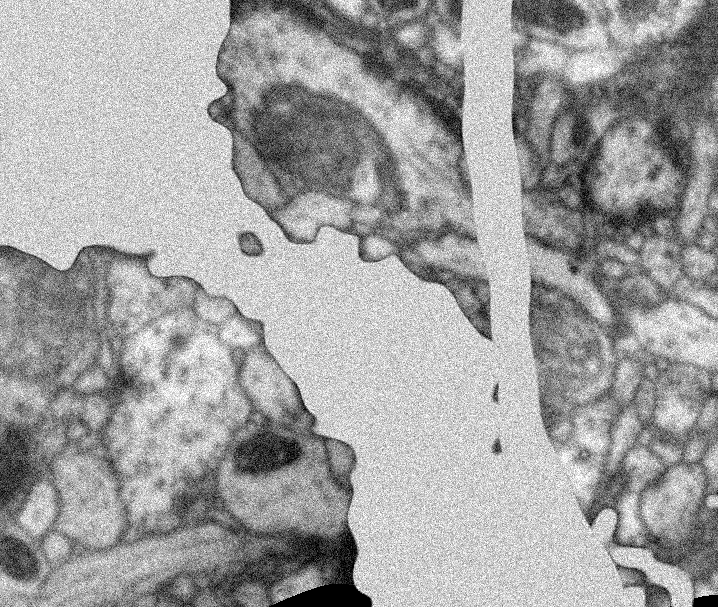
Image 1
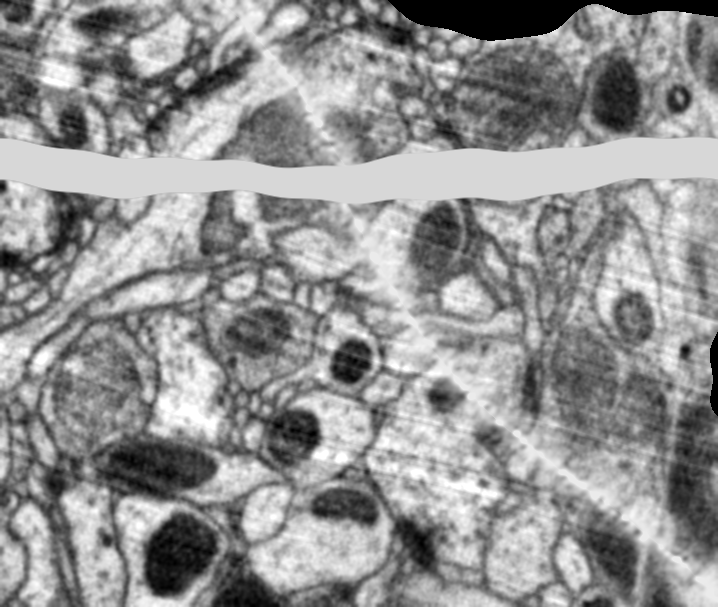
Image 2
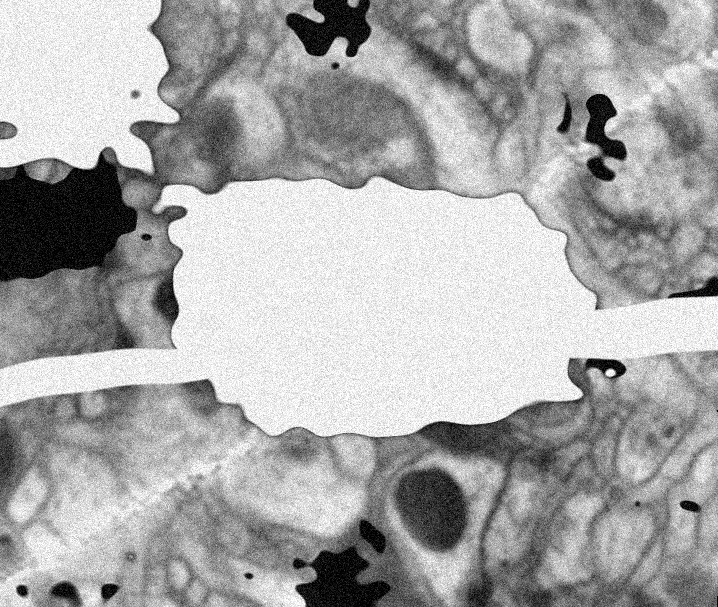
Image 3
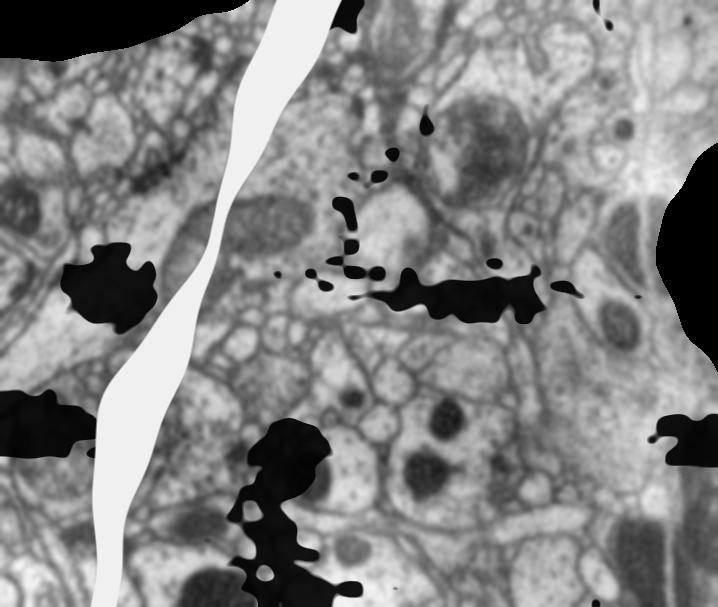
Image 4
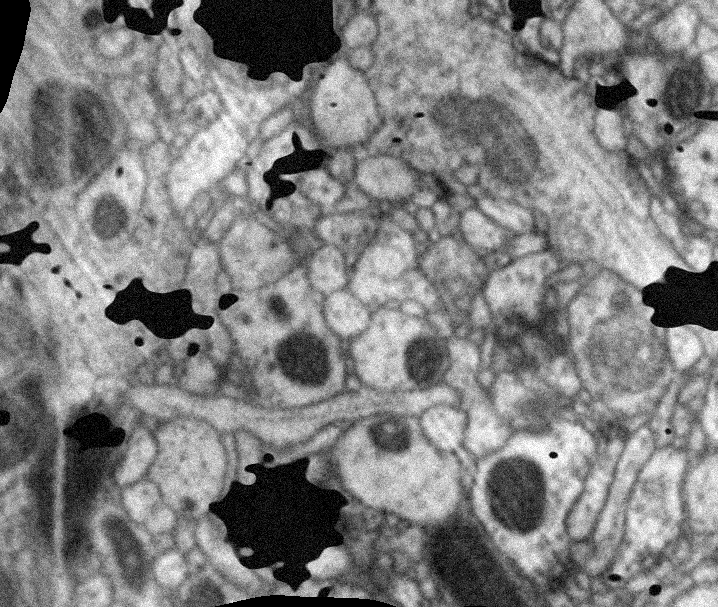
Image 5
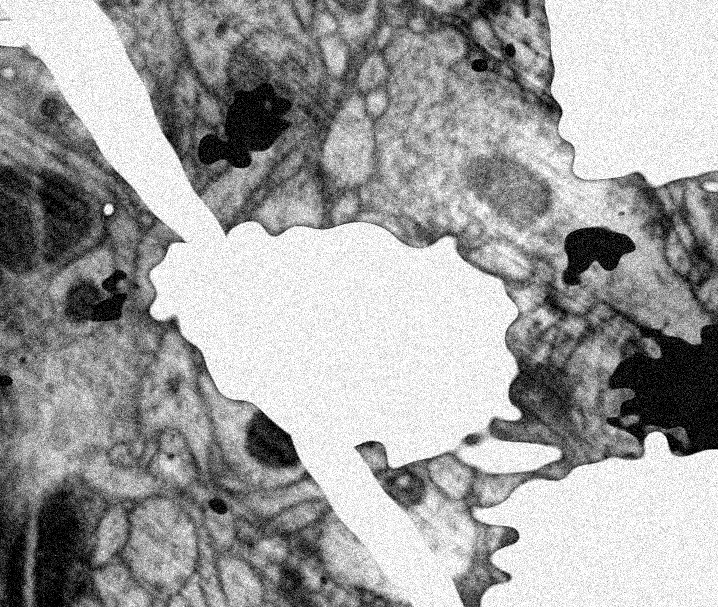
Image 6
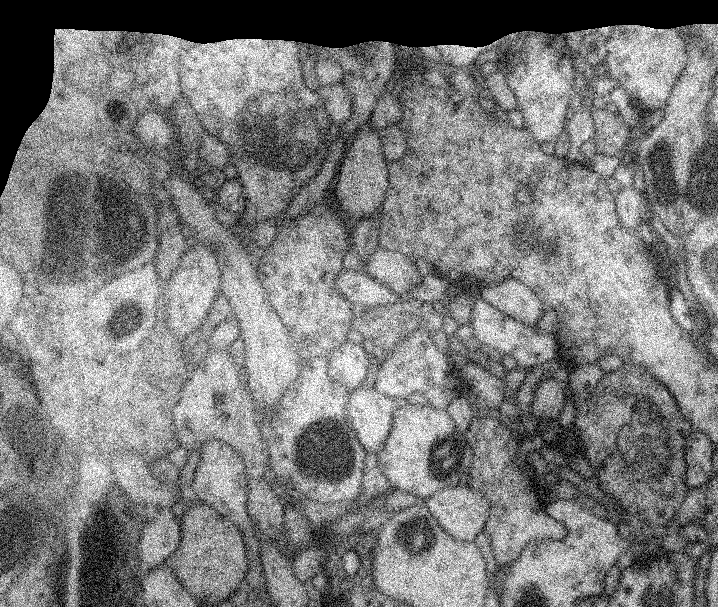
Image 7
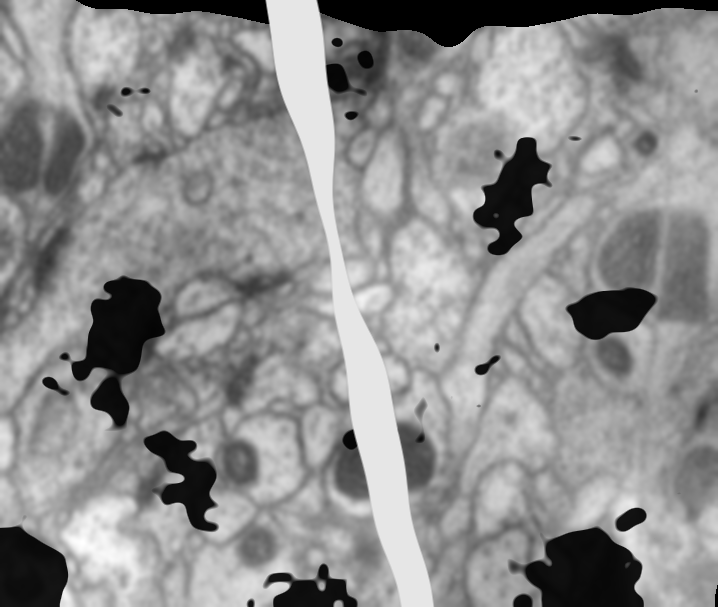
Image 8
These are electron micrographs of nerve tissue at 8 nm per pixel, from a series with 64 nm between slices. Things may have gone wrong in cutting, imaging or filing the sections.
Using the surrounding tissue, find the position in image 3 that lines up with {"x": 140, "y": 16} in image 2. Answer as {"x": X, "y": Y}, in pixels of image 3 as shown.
{"x": 521, "y": 15}

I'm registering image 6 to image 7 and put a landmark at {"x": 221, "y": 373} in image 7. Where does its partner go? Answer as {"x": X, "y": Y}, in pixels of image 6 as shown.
{"x": 176, "y": 357}

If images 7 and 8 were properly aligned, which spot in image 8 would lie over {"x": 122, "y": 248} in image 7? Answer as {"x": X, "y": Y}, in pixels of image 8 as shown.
{"x": 625, "y": 279}

